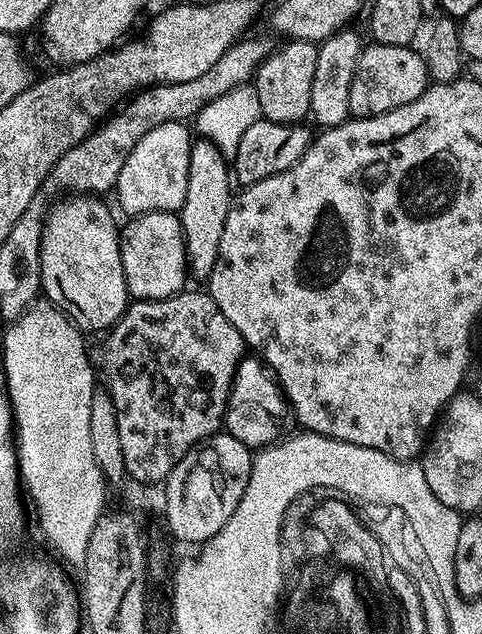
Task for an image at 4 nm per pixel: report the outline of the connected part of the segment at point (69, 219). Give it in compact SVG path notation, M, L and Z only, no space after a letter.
M81 192L78 198L61 202L40 227L41 289L44 297L63 313L69 315L74 326L82 331L102 330L114 326L121 319L131 295L121 260L119 222L101 203L100 197Z

